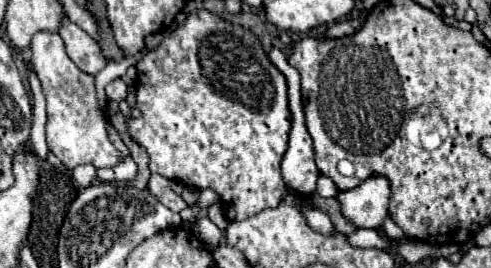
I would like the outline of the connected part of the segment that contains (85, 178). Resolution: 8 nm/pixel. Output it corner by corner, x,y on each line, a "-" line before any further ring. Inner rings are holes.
89,164
79,166
79,168
73,170
73,178
75,178
75,182
79,186
89,186
93,182
93,178
95,178
95,168
89,168

